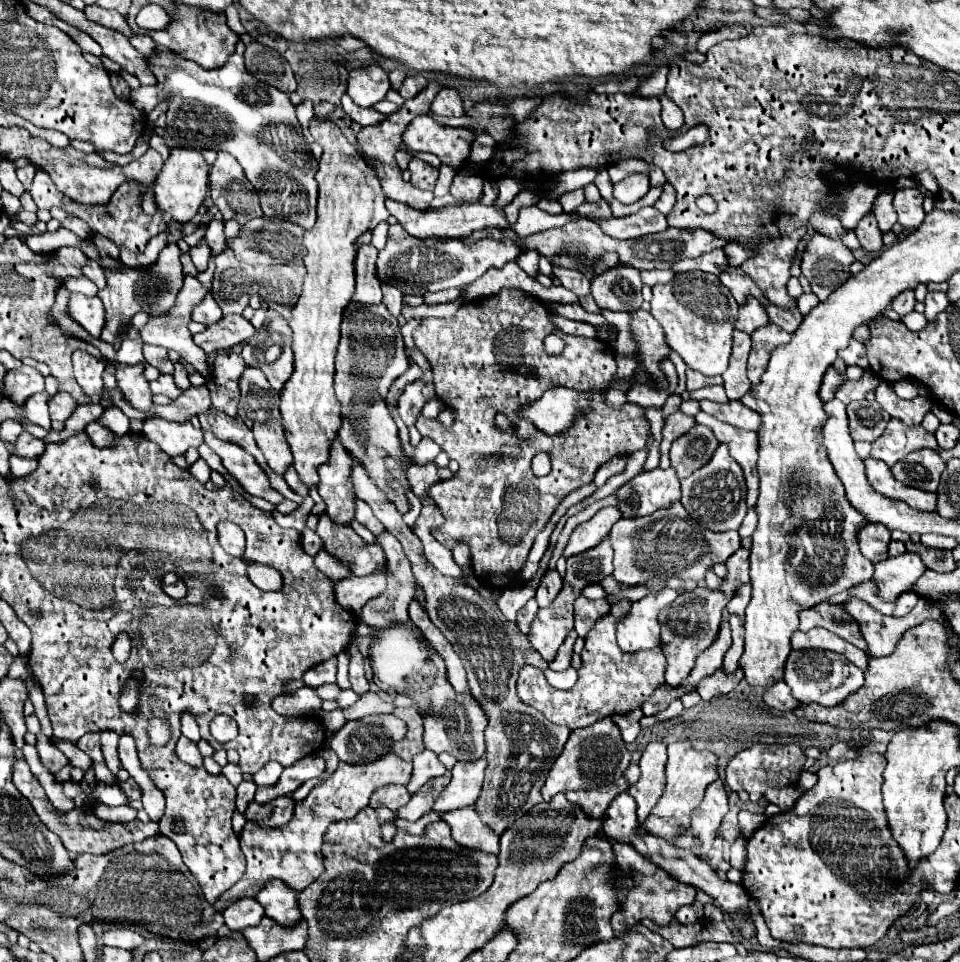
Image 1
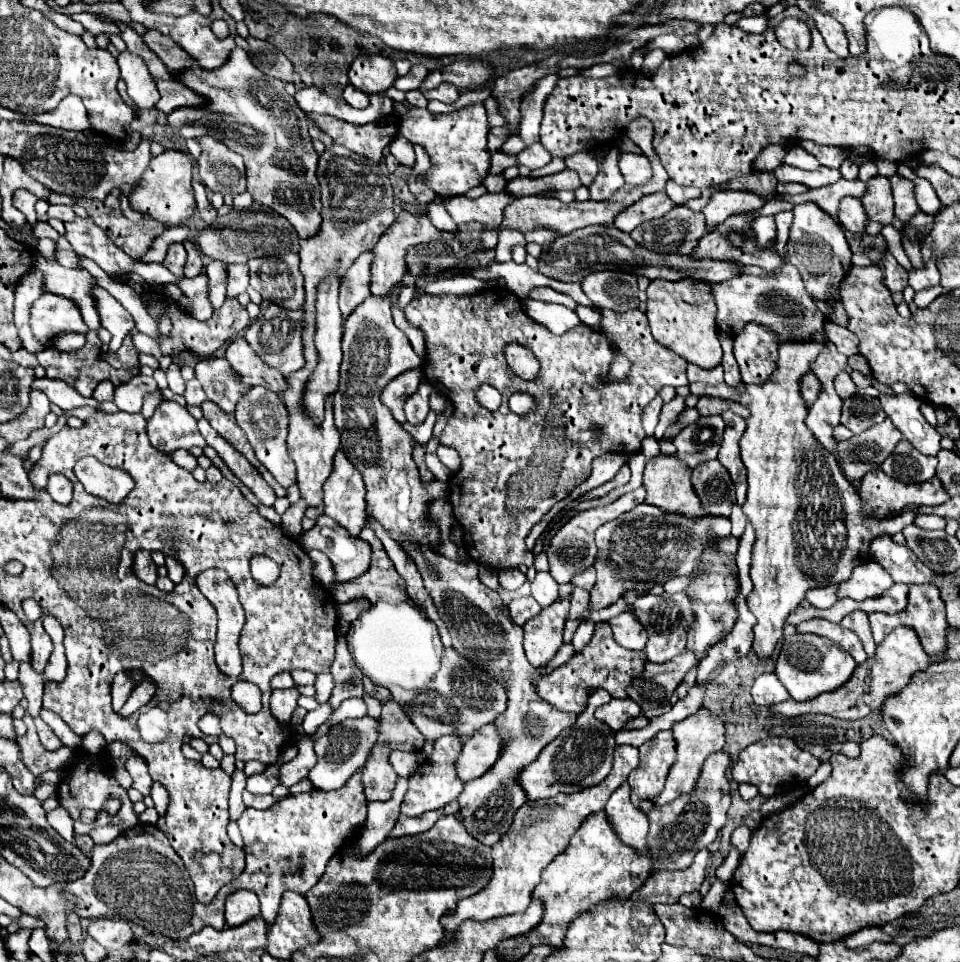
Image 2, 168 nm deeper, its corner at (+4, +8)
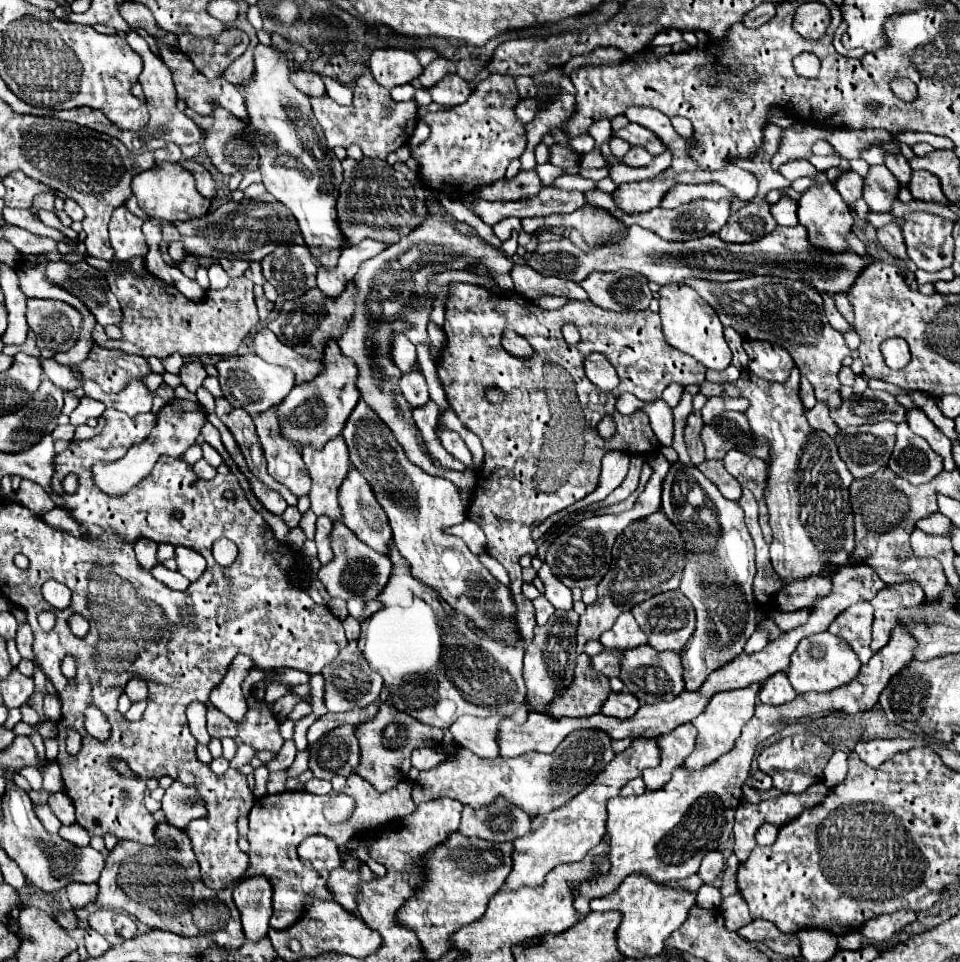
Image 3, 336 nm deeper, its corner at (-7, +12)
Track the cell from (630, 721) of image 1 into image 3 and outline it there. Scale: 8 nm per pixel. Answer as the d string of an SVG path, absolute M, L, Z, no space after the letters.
M611 693L605 705L601 707L603 715L617 717L617 719L629 719L639 709L639 701L631 693Z

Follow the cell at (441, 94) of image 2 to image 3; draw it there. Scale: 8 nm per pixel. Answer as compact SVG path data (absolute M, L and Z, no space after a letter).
M447 75L447 79L441 79L439 83L435 83L429 89L431 97L435 103L439 103L441 107L455 107L467 101L467 97L471 95L471 87L465 79L461 79L459 75Z

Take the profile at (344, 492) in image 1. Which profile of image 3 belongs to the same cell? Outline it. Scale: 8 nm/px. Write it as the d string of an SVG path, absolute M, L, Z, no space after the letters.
M355 467L347 473L345 483L339 487L339 505L341 505L341 513L343 513L343 523L369 547L373 547L375 551L387 555L389 553L389 543L391 543L391 527L387 521L385 511L381 509L381 505L375 499L375 493L371 491L371 485L363 479L363 475L359 471L355 471Z

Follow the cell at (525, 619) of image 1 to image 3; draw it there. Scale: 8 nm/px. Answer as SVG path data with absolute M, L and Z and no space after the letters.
M541 595L537 599L533 599L533 607L535 607L535 617L537 617L537 625L547 623L547 619L553 615L555 607Z

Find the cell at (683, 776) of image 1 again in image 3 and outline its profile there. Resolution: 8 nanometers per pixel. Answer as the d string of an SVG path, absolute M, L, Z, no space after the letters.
M753 683L745 689L735 689L735 691L725 691L725 693L717 693L709 705L705 707L705 711L701 715L697 715L691 723L697 727L697 743L695 743L695 751L685 759L683 767L689 771L701 771L707 765L711 765L715 759L719 759L723 753L731 751L735 739L739 737L743 725L753 717L755 711L755 699L757 699L757 691L759 691L759 683Z

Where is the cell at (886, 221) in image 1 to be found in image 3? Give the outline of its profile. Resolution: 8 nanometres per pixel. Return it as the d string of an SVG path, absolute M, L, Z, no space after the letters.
M873 165L865 177L863 199L871 211L889 213L891 203L895 203L899 193L899 181L885 165Z

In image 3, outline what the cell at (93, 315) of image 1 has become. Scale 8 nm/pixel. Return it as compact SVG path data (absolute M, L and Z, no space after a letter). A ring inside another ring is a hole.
M29 299L27 301L27 321L33 333L37 335L37 347L39 337L45 343L55 339L55 343L61 343L65 349L61 353L67 353L79 339L83 317L79 311L67 303L51 301L51 299ZM45 329L49 333L45 333Z

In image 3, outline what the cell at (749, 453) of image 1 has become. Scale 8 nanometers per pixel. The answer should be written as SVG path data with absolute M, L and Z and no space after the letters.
M729 451L723 457L723 465L741 483L741 487L749 489L755 495L755 499L759 503L759 517L764 519L764 524L759 523L760 527L770 526L767 525L768 509L763 501L763 489L767 483L767 463L759 457L753 457L753 455L741 453L741 451Z

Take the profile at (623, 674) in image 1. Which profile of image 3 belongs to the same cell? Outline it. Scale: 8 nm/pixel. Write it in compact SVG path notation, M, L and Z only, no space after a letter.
M605 649L599 655L591 657L591 667L607 677L619 677L623 661L623 649Z

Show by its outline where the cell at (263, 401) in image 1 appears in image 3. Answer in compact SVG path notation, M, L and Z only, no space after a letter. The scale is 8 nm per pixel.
M271 407L271 411L263 411L263 415L253 419L265 451L267 471L273 479L289 487L295 497L307 495L311 489L311 477L307 475L299 449L279 435L279 415L275 415L275 411L277 407Z

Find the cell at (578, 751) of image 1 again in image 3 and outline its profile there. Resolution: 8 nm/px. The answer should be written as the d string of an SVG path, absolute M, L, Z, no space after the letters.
M573 731L551 755L535 751L513 759L481 759L469 749L459 747L455 751L455 759L447 759L439 763L439 767L417 775L413 785L413 801L423 803L445 795L477 809L493 803L495 797L501 795L535 817L565 805L571 797L581 793L615 757L611 743L613 739L603 735L603 731Z

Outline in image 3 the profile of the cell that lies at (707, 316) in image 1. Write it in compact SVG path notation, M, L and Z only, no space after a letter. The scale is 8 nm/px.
M685 283L663 285L659 289L659 303L661 303L659 315L663 321L663 333L671 347L695 357L705 367L717 371L721 371L731 363L731 349L723 337L723 325L715 315L715 311L711 311L711 305L699 299L699 293L695 289L685 287Z

